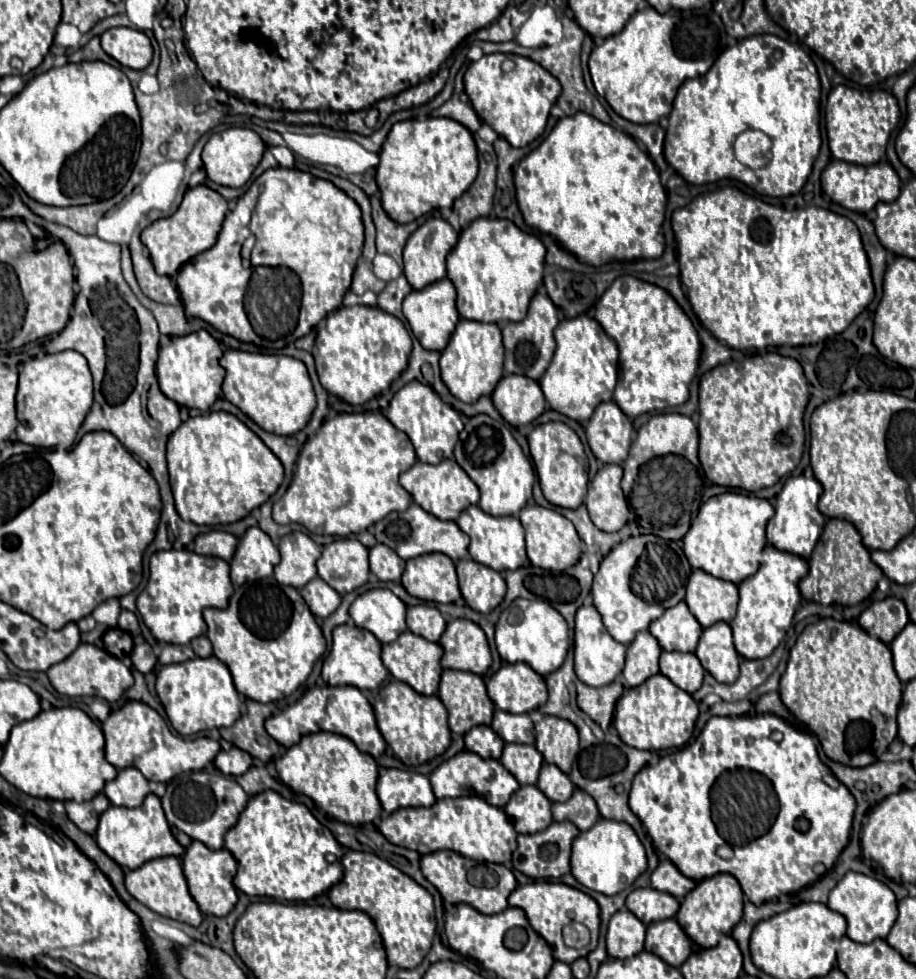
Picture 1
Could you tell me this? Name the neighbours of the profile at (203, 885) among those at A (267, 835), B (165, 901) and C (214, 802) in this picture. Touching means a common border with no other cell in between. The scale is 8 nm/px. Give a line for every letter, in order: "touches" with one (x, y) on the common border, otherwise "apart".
A: touches (236, 867)
B: touches (188, 887)
C: touches (207, 845)

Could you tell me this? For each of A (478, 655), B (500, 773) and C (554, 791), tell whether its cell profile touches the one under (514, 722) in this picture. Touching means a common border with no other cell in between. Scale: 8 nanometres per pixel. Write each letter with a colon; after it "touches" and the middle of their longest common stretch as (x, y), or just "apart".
A: apart
B: apart
C: apart

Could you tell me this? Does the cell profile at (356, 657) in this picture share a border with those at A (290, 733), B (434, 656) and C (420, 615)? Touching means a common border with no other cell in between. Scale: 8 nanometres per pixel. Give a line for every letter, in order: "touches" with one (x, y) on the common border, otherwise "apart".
A: touches (345, 685)
B: touches (383, 661)
C: apart

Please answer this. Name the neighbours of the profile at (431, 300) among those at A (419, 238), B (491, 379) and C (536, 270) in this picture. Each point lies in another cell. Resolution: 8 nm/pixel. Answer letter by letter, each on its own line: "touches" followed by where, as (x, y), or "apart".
A: touches (429, 283)
B: touches (450, 335)
C: touches (456, 295)

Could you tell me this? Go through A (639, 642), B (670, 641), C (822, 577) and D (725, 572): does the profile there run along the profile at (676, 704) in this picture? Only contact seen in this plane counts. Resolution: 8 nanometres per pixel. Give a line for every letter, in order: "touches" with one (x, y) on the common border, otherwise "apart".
A: touches (643, 682)
B: apart
C: apart
D: apart

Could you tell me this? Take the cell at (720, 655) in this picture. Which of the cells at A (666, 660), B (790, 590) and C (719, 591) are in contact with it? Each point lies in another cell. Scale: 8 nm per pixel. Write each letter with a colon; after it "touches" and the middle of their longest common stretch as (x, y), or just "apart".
A: touches (700, 662)
B: touches (733, 641)
C: touches (715, 622)

